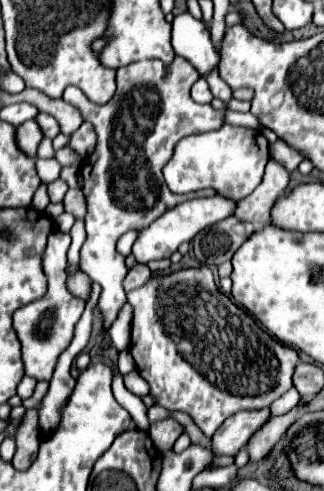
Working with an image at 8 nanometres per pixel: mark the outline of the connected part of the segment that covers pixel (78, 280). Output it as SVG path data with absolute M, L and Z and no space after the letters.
M78 268L78 272L74 272L74 276L68 276L68 278L66 278L66 286L68 286L68 290L72 290L72 292L74 292L76 296L80 296L82 300L88 300L92 280L86 278L84 272Z

